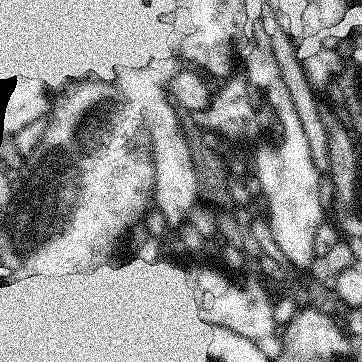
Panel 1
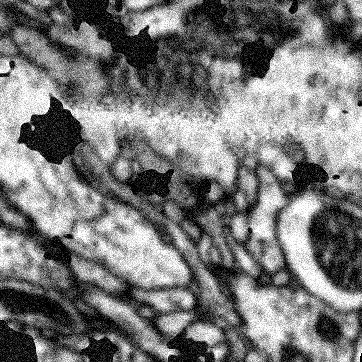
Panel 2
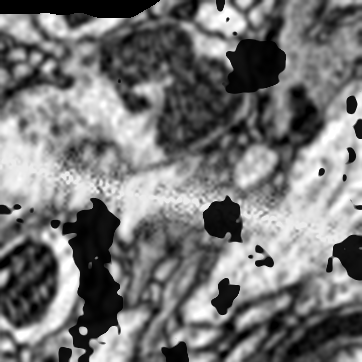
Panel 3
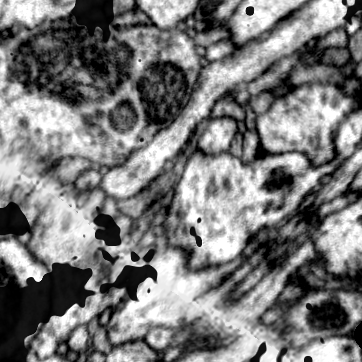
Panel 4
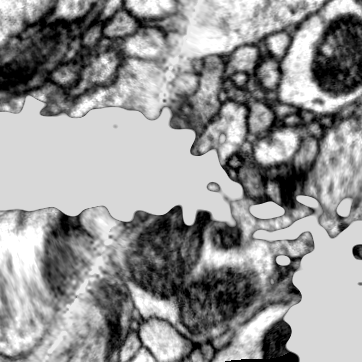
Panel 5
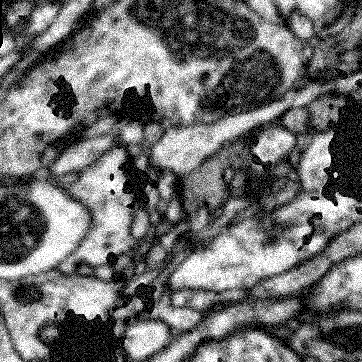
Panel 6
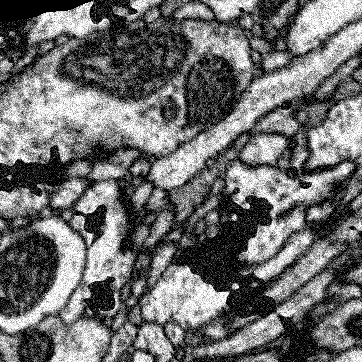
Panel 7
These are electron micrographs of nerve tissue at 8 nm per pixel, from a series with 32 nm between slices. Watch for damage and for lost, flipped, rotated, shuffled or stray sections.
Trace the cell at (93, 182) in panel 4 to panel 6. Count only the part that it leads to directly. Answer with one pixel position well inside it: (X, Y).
(155, 132)

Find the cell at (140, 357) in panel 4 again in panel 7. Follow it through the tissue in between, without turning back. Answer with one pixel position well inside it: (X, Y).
(156, 341)

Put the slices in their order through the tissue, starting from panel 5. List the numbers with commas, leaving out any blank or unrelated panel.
5, 3, 2, 6, 1, 7, 4

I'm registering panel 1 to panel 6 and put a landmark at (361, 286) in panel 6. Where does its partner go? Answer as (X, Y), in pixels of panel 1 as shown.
(321, 66)

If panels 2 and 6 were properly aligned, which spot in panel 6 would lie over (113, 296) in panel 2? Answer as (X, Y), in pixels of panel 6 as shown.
(253, 303)

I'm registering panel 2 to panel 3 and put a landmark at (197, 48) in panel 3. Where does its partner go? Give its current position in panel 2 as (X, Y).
(177, 25)

